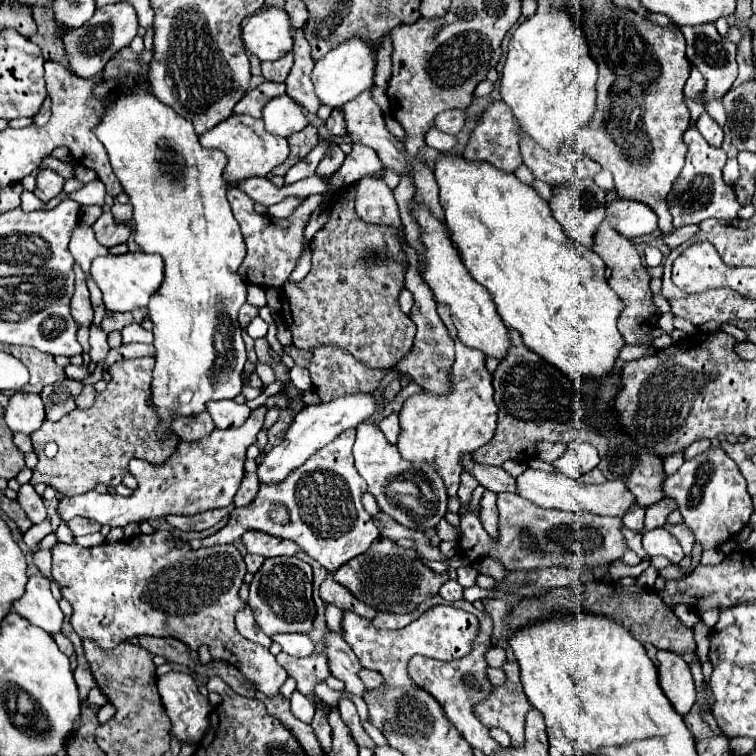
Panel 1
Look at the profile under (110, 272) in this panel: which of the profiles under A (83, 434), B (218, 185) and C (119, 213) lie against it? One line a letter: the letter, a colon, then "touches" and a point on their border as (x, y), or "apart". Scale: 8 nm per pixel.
A: apart
B: touches (163, 271)
C: apart

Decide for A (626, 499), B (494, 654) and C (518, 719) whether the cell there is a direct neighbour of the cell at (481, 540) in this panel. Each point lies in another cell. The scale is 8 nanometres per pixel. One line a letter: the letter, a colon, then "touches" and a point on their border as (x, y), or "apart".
A: touches (566, 510)
B: apart
C: apart

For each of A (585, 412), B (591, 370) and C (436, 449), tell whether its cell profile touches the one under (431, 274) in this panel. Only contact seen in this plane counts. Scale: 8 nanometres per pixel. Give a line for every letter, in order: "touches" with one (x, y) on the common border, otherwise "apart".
A: touches (510, 345)
B: touches (484, 287)
C: touches (473, 348)

